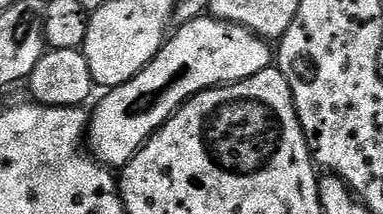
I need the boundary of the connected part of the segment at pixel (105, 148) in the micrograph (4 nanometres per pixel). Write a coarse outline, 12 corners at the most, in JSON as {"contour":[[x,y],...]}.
{"contour":[[203,16],[107,89],[84,135],[127,166],[192,96],[271,69],[272,46]]}

